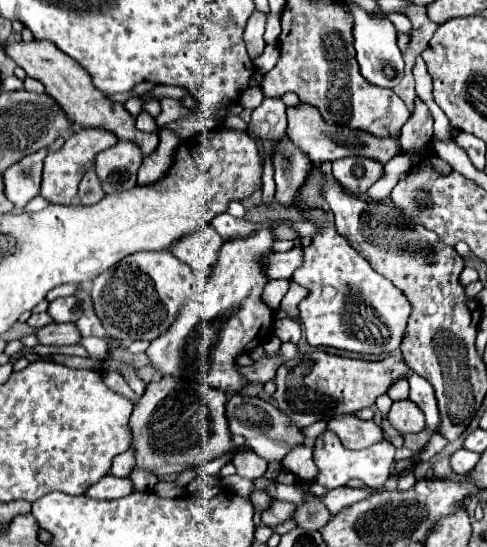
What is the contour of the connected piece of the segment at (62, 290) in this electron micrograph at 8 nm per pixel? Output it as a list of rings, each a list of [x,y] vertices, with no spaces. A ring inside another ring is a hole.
[[[57,285],[55,289],[51,289],[49,293],[47,293],[47,301],[53,301],[53,299],[57,299],[57,297],[69,297],[69,295],[77,295],[77,291],[79,291],[79,285]]]

